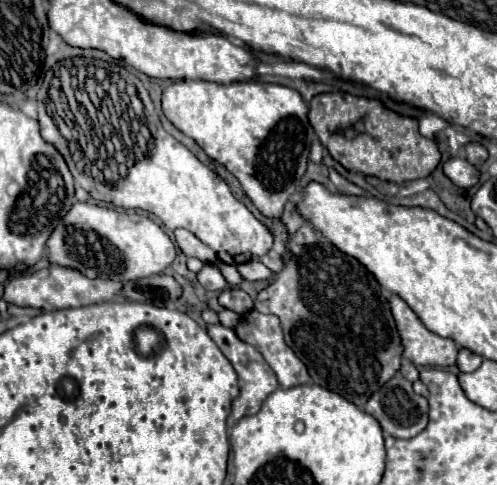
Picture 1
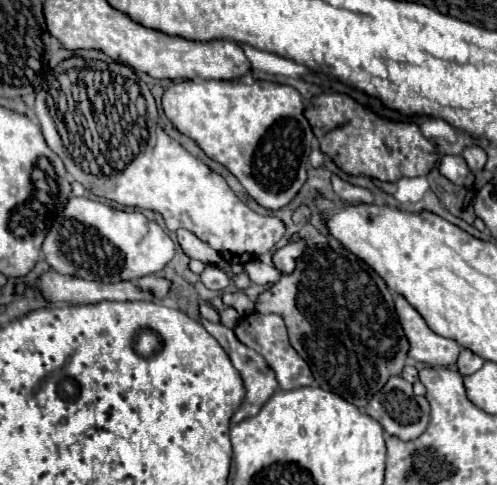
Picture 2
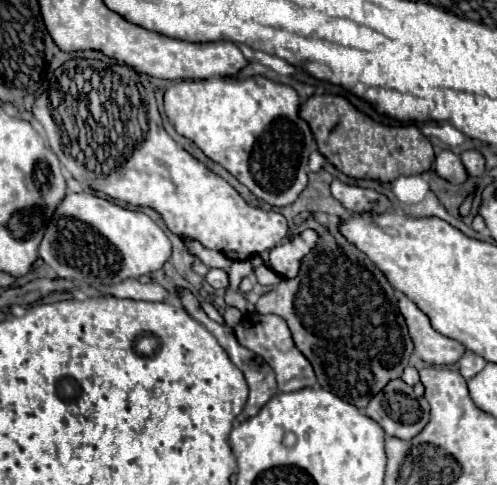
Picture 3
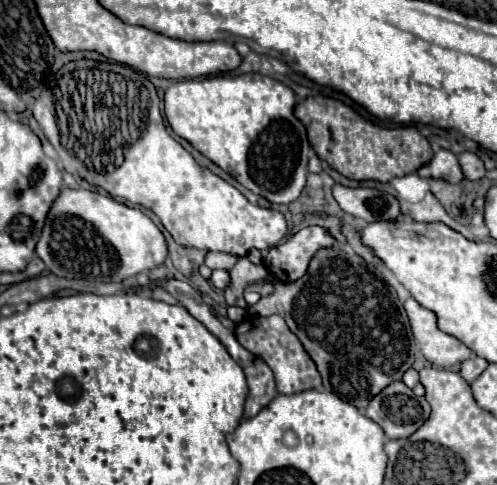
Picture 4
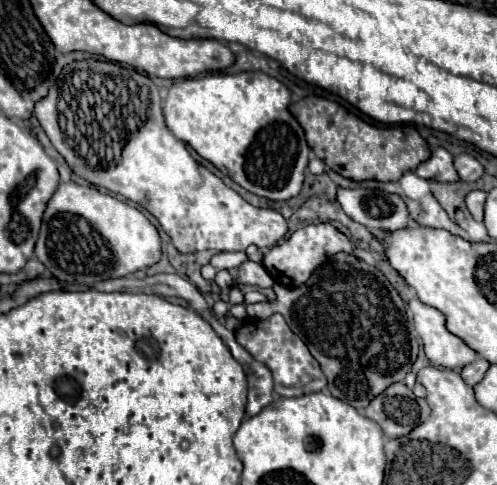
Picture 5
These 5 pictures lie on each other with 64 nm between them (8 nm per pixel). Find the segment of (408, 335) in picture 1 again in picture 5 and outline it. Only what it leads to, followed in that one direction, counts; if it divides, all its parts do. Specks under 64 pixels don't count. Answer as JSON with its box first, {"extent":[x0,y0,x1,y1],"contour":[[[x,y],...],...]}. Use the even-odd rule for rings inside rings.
{"extent":[408,298,478,370],"contour":[[[412,298],[408,306],[414,314],[416,332],[422,338],[424,352],[434,366],[456,370],[456,368],[464,368],[466,364],[478,358],[478,354],[472,348],[468,348],[464,340],[448,332],[444,314],[438,308],[432,308],[420,302],[418,298]]]}

